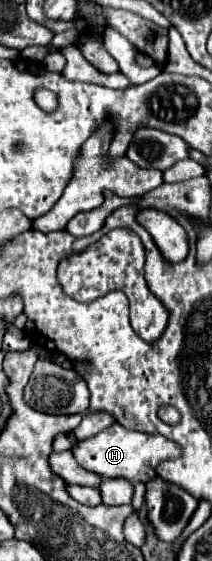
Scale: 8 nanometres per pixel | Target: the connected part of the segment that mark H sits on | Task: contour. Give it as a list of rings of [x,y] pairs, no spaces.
[[[111,424],[109,430],[103,430],[101,434],[77,442],[73,446],[73,456],[75,460],[87,468],[93,470],[97,474],[101,474],[103,478],[125,478],[129,482],[149,482],[149,478],[155,478],[157,472],[155,468],[163,462],[163,460],[175,460],[179,458],[181,446],[161,434],[143,434],[143,432],[135,432],[135,430],[127,430],[119,424]]]

